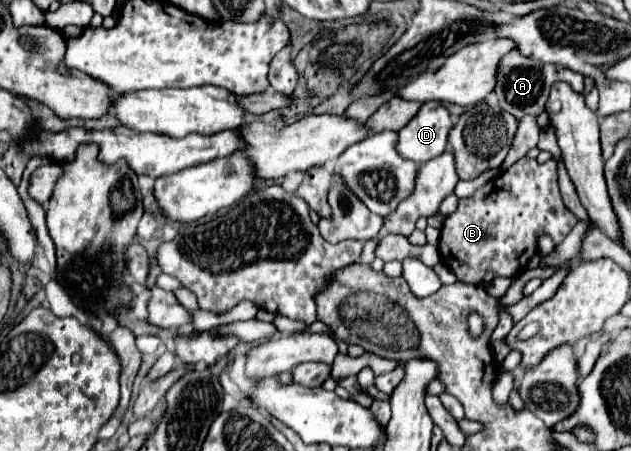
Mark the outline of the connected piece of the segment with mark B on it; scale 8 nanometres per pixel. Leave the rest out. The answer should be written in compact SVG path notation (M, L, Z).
M523 157L477 189L473 197L459 199L457 211L443 223L439 251L443 263L459 281L487 285L493 277L515 277L527 267L529 259L537 253L539 231L549 233L555 245L559 245L575 223L577 219L565 209L559 195L555 161L539 165L531 157Z

